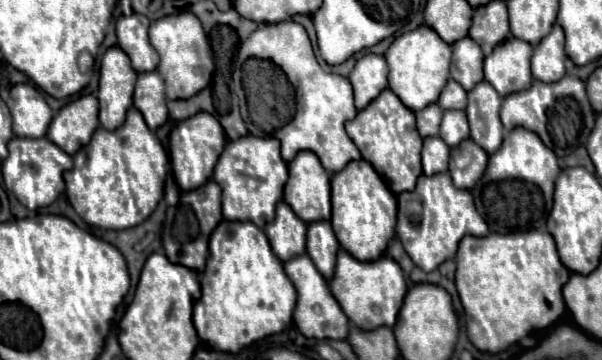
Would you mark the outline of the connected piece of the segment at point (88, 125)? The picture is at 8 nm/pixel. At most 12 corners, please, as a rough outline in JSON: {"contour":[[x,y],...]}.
{"contour":[[88,94],[66,104],[46,138],[66,154],[86,146],[98,128]]}

